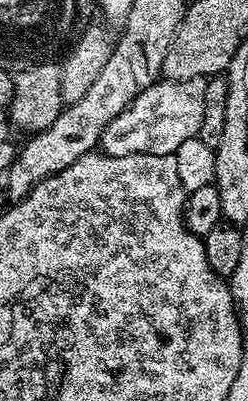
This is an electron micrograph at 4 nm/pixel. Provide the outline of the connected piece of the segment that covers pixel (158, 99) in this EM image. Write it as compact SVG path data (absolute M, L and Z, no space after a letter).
M205 77L173 80L159 85L160 92L149 90L136 98L106 126L99 147L107 156L126 154L174 154L182 142L200 135L202 106L206 104Z

